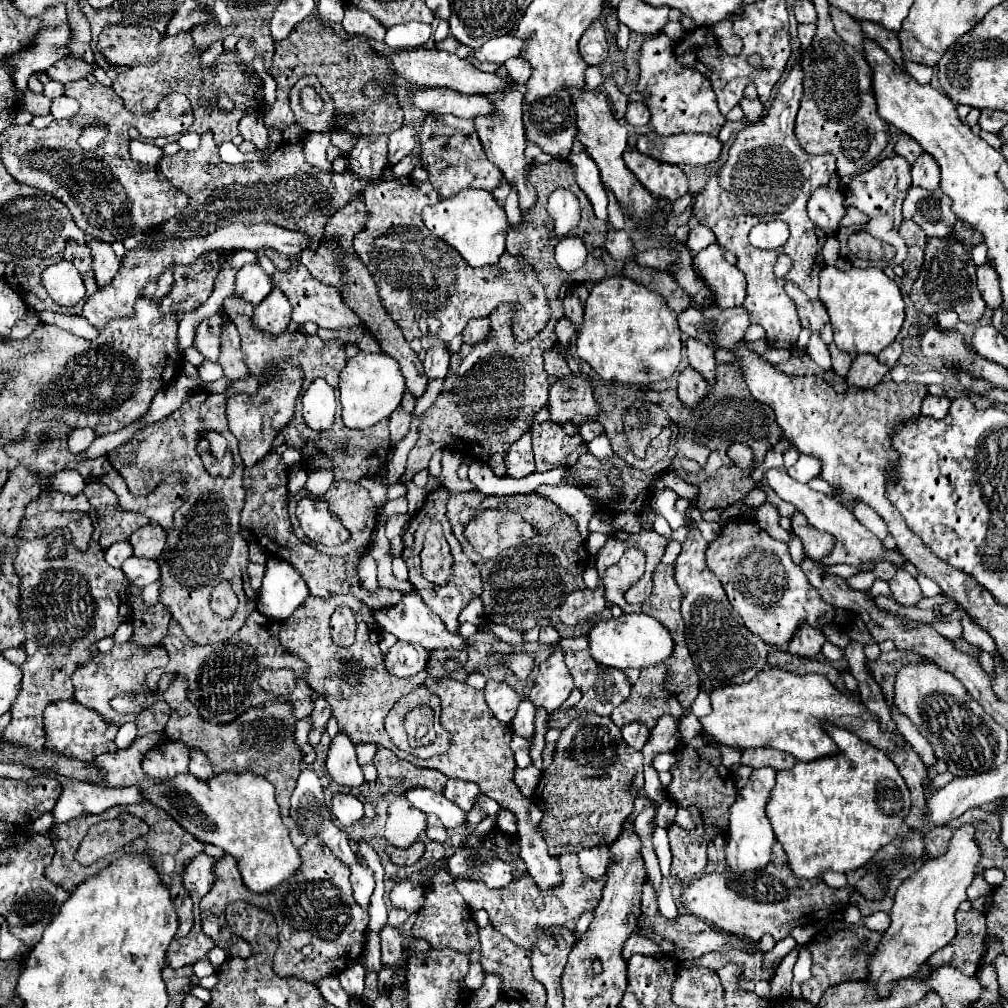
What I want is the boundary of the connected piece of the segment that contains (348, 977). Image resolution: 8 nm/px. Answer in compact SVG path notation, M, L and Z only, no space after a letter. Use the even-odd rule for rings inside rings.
M353 963L341 971L339 981L349 997L359 999L363 993L363 987L365 987L365 969L359 963Z

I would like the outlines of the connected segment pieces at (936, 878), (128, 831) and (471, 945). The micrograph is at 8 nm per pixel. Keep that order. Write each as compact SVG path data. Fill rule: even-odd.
M961 825L953 831L949 847L939 857L929 857L921 869L911 873L895 891L895 903L889 911L891 927L885 931L875 957L869 961L869 981L875 983L881 995L889 995L893 981L911 977L917 973L937 949L945 947L953 939L957 923L955 911L961 901L967 899L967 887L971 885L977 865L981 861L981 849L975 841L975 827Z
M123 813L113 821L99 821L89 827L79 851L77 861L81 865L93 865L105 855L117 853L131 839L145 835L147 823L131 813Z
M435 871L429 879L429 885L423 895L423 907L417 911L417 921L413 925L415 937L425 937L433 949L457 949L459 953L469 957L469 973L465 977L465 989L477 991L483 983L483 969L479 963L479 939L477 925L471 917L471 911L463 897L455 889L455 879L447 871Z

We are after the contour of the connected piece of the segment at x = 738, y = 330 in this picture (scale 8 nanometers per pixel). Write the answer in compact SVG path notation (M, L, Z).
M743 305L731 309L713 307L709 311L689 307L677 315L677 321L685 335L703 343L719 341L717 347L725 349L731 349L737 341L741 341L745 329L749 327L749 315Z

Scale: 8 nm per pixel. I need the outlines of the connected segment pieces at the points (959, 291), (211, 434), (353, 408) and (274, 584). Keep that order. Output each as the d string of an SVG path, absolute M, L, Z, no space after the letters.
M957 223L955 231L957 231L957 239L961 239L961 243L953 243L951 239L927 237L925 263L921 267L919 279L911 287L909 297L915 303L917 311L921 311L929 317L937 315L943 309L953 309L955 313L959 313L959 319L963 323L975 323L981 319L981 315L985 311L985 303L977 291L977 283L975 283L977 267L971 261L971 255L965 251L965 243L977 245L977 243L981 243L981 239L977 239L977 235L973 235L973 231L969 231L969 227L961 227L961 223Z
M207 431L203 437L211 441L211 451L213 451L213 455L215 455L217 459L221 459L223 453L225 453L225 449L227 449L227 441L225 441L225 437L219 435L219 433L215 433L215 431Z
M359 351L347 361L339 377L339 401L343 407L343 423L351 429L367 429L375 423L391 417L399 407L405 393L405 377L399 371L399 363L387 353L363 353Z
M267 559L265 577L257 597L257 611L269 619L285 621L309 597L305 581L289 563Z

